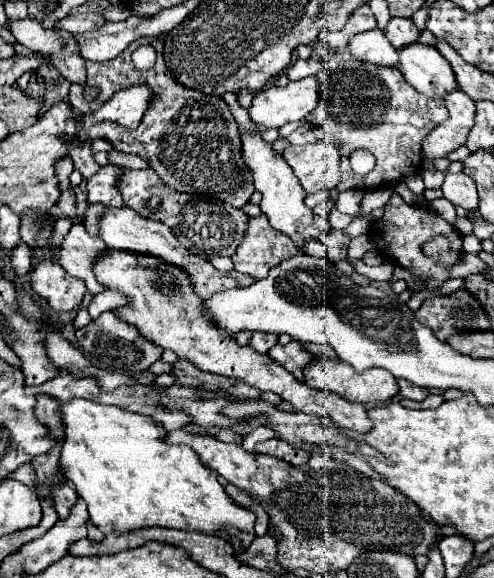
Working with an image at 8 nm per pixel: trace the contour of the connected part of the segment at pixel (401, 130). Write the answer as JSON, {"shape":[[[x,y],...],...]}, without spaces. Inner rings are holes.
{"shape":[[[325,54],[323,56],[323,70],[317,74],[319,78],[319,104],[317,108],[307,114],[309,122],[315,122],[321,126],[327,134],[331,134],[337,142],[341,142],[341,182],[337,184],[337,190],[351,190],[351,188],[377,188],[383,184],[393,184],[401,180],[403,176],[409,174],[419,174],[423,166],[423,156],[421,156],[421,142],[423,138],[439,126],[443,120],[449,118],[447,106],[443,106],[443,98],[427,98],[419,94],[397,68],[389,66],[375,66],[371,62],[363,62],[359,58],[351,58],[351,54]],[[365,148],[371,154],[375,154],[377,164],[373,172],[367,176],[355,176],[351,166],[349,166],[349,152]]]}

